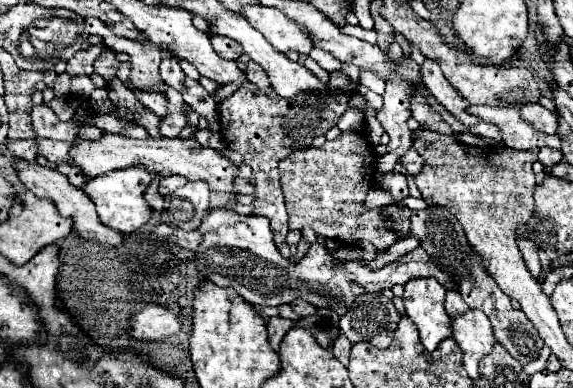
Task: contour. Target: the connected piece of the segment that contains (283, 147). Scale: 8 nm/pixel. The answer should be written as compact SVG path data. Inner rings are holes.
M245 82L233 96L225 98L219 104L219 126L223 140L227 146L235 152L239 152L245 158L245 164L253 168L255 176L255 200L253 200L253 212L257 216L265 216L271 222L271 232L273 232L273 242L277 242L277 248L285 244L287 238L287 208L283 202L283 192L279 186L279 170L277 164L285 156L289 156L295 150L309 148L311 142L317 136L323 136L331 126L339 122L343 116L349 96L337 90L331 90L333 96L329 100L321 100L319 104L309 104L309 102L299 102L299 98L285 100L277 96L275 92L263 94L255 84Z

